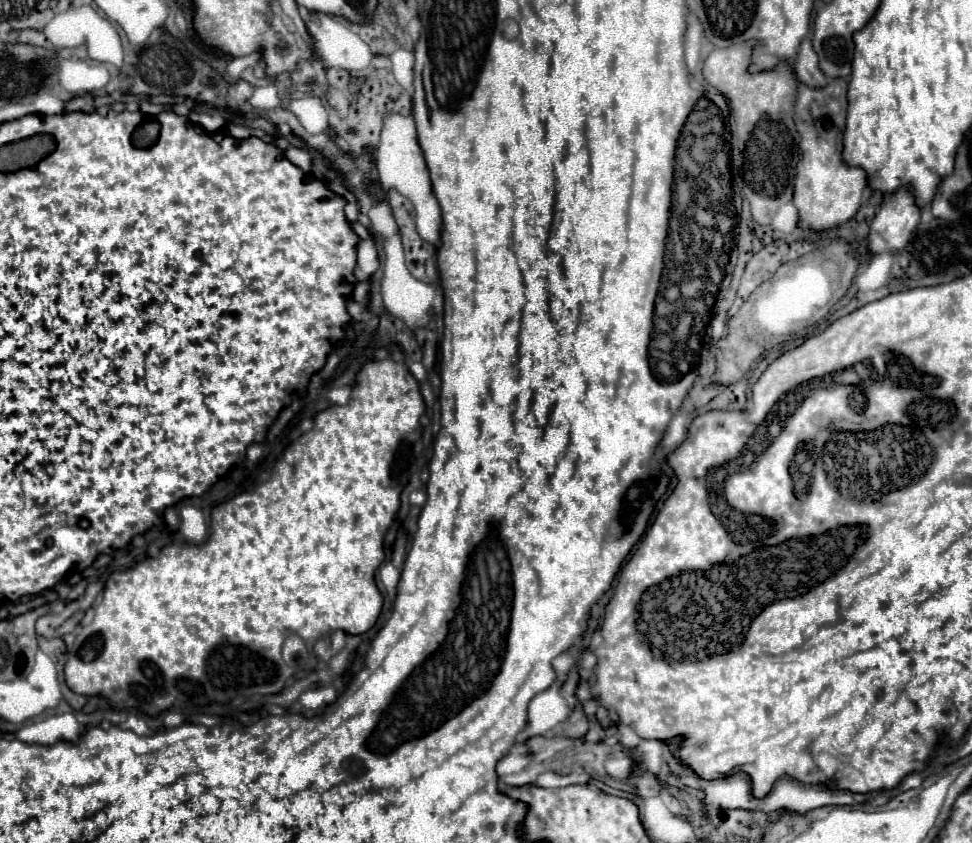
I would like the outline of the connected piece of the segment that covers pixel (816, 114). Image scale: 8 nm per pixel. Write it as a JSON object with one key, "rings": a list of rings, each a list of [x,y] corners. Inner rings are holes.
{"rings":[[[833,79],[821,89],[813,89],[805,83],[797,83],[795,97],[795,127],[801,137],[799,155],[801,161],[795,169],[795,193],[793,205],[799,211],[799,227],[813,231],[835,229],[855,217],[863,191],[867,189],[867,177],[863,169],[847,167],[841,161],[841,137],[845,129],[847,111],[847,79]]]}

